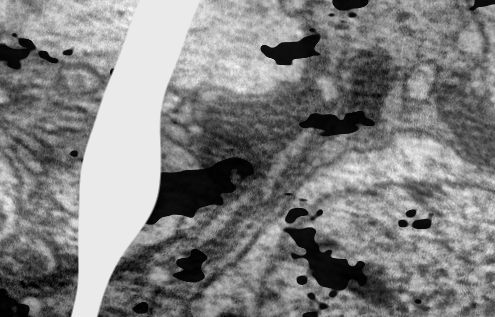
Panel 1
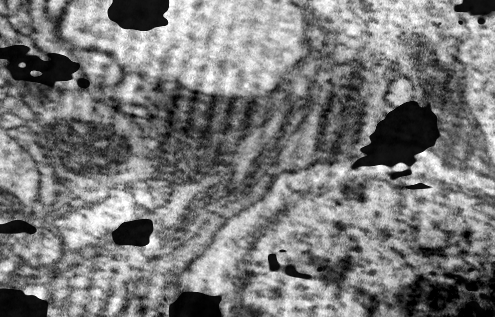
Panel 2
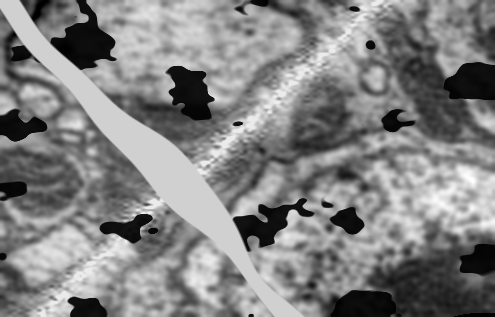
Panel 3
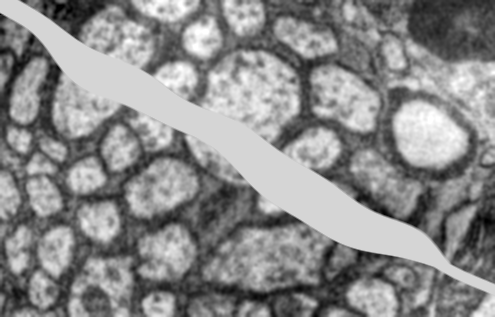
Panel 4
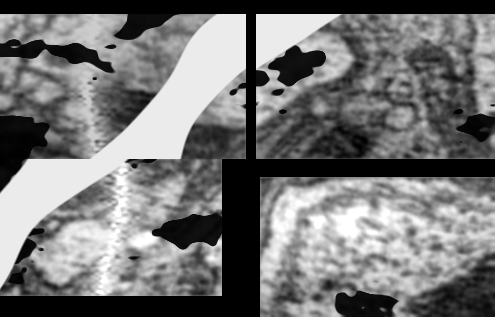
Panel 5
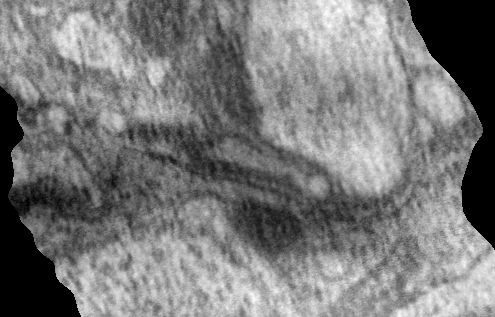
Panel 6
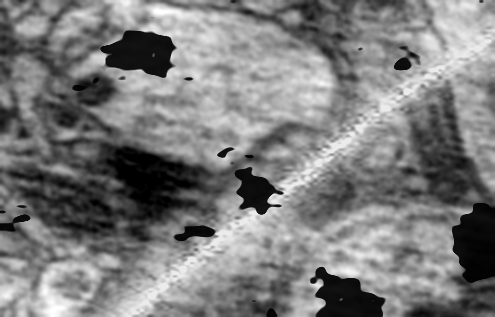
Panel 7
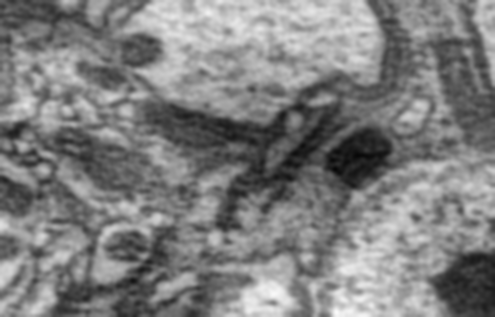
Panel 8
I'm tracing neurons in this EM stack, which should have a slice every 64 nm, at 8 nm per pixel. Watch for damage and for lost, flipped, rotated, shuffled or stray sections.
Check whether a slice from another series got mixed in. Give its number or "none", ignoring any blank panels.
4

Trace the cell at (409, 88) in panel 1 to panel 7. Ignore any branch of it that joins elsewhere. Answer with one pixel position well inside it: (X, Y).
(380, 158)

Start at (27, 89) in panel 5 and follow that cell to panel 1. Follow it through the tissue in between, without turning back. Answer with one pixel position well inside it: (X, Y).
(77, 78)

